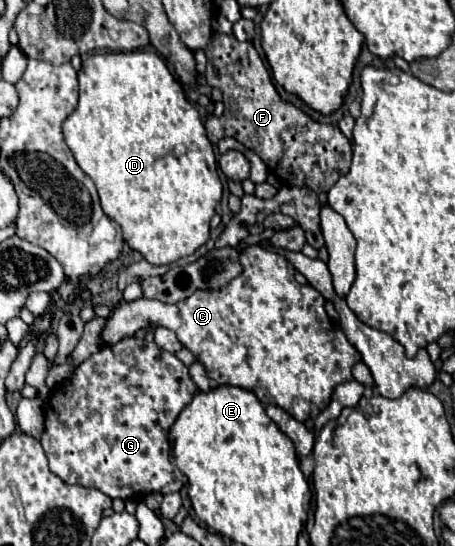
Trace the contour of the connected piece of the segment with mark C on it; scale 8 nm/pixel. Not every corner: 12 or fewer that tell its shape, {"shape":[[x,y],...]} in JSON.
{"shape":[[286,257],[106,321],[174,331],[218,385],[306,423],[362,357]]}

